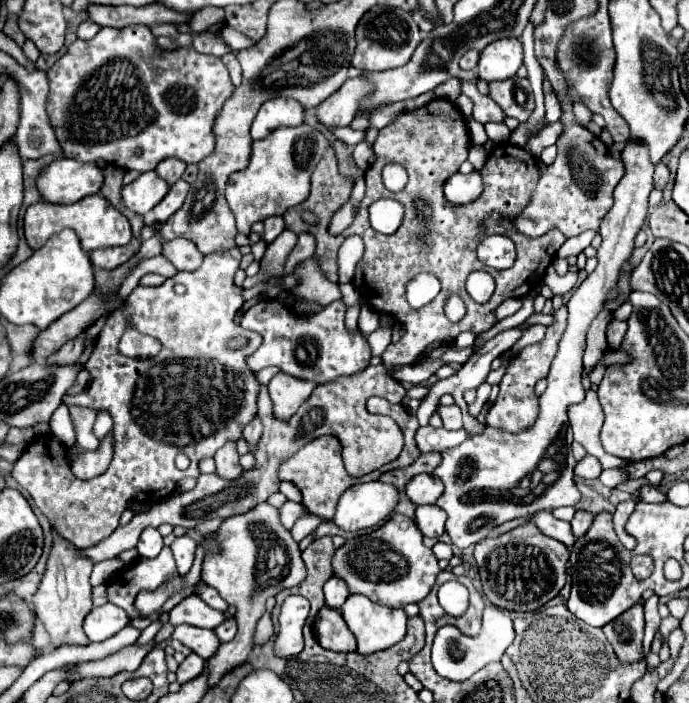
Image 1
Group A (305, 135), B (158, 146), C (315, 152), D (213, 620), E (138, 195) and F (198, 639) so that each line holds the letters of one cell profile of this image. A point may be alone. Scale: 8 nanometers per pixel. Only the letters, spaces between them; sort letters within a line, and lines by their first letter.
A C
B
D
E
F

